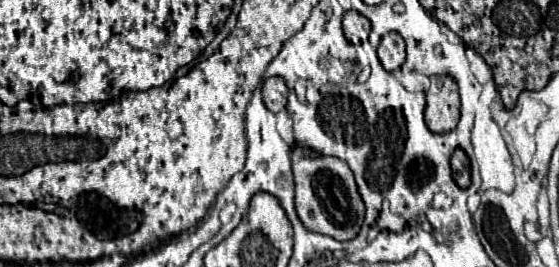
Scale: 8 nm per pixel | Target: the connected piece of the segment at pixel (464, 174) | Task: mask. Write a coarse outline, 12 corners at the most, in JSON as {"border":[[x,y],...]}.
{"border":[[461,148],[451,156],[459,188],[471,184],[471,164]]}

